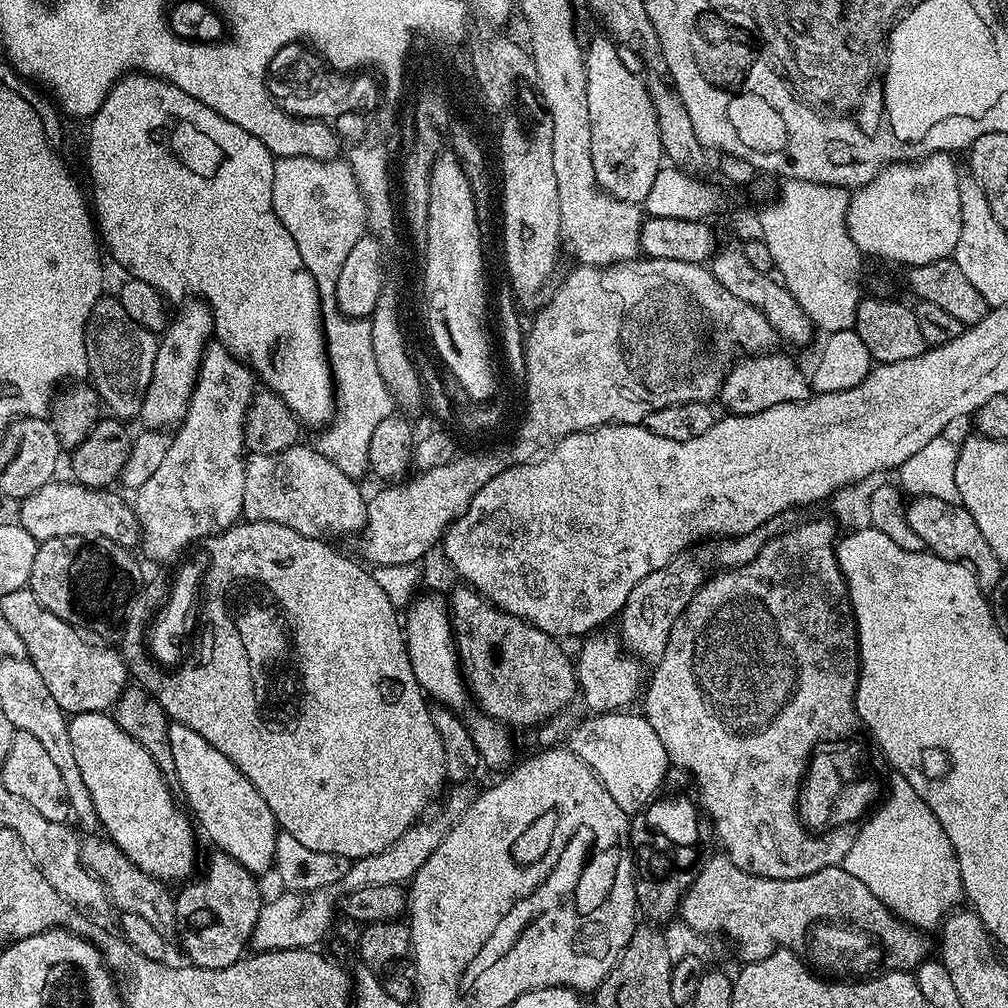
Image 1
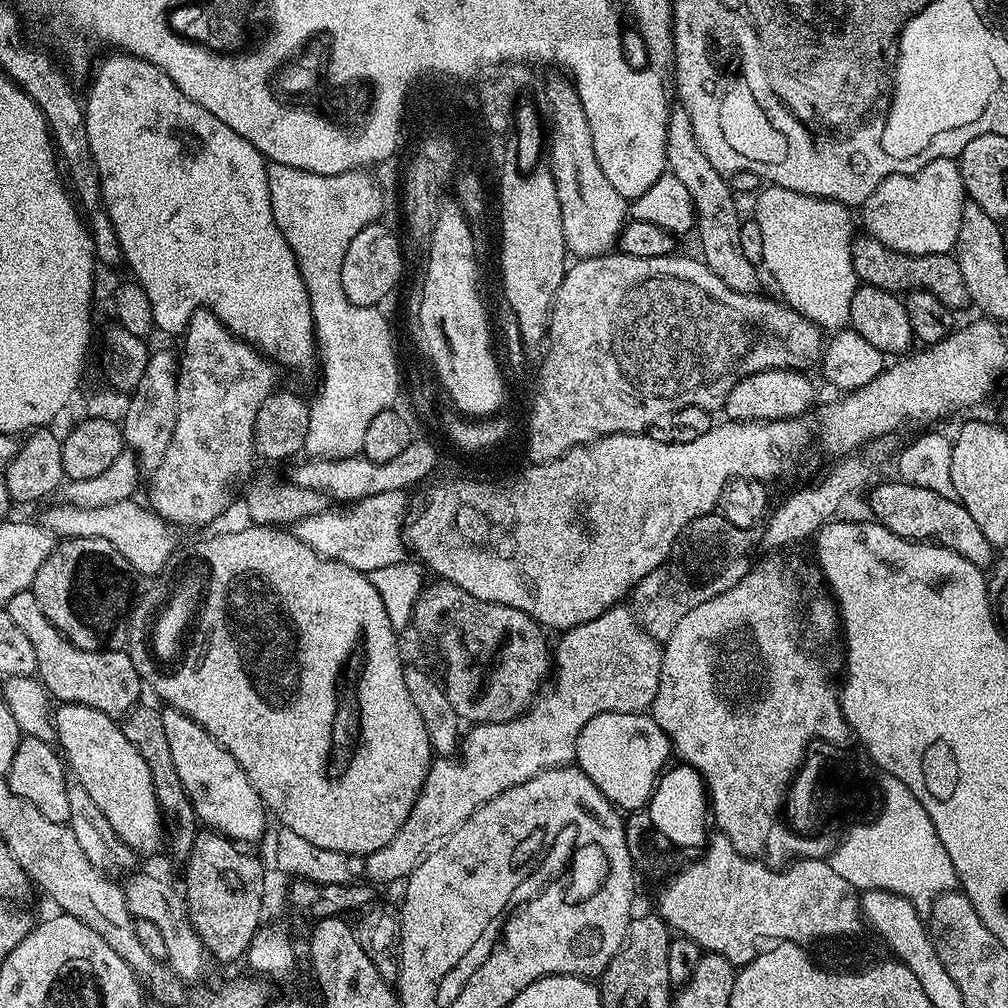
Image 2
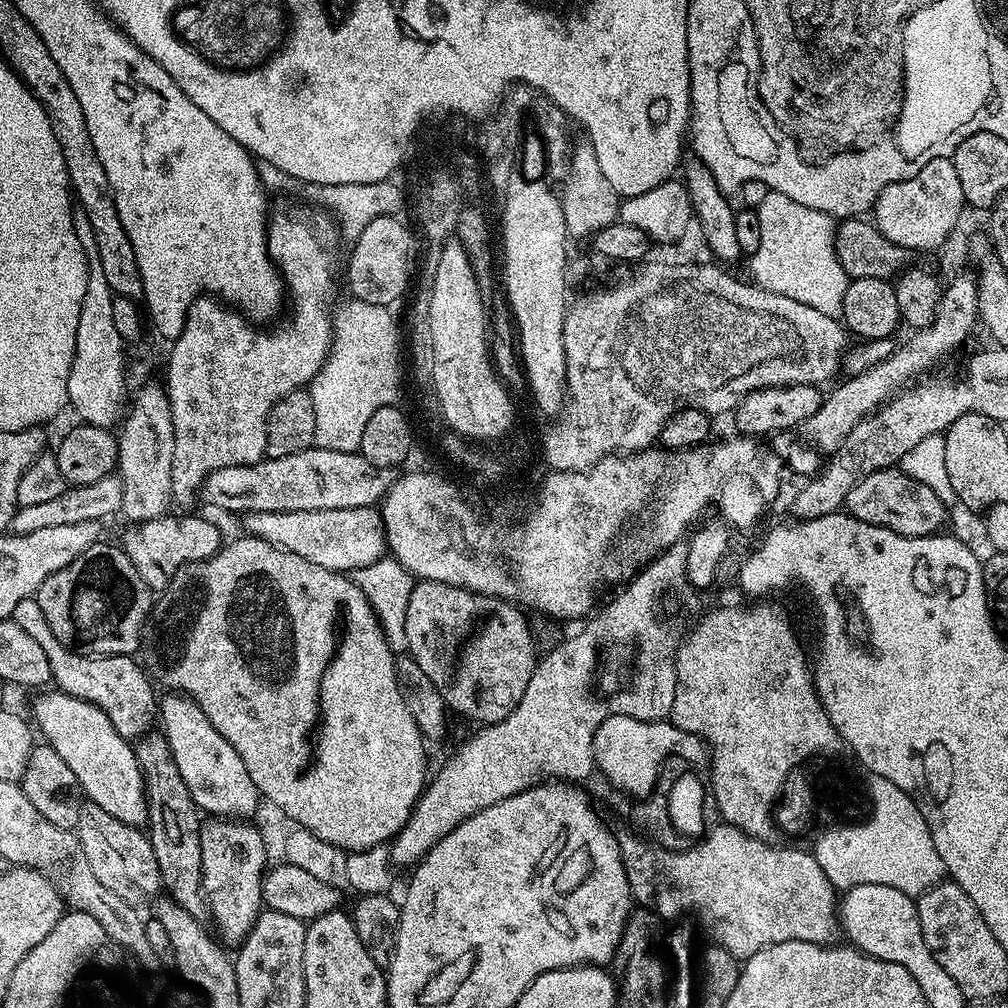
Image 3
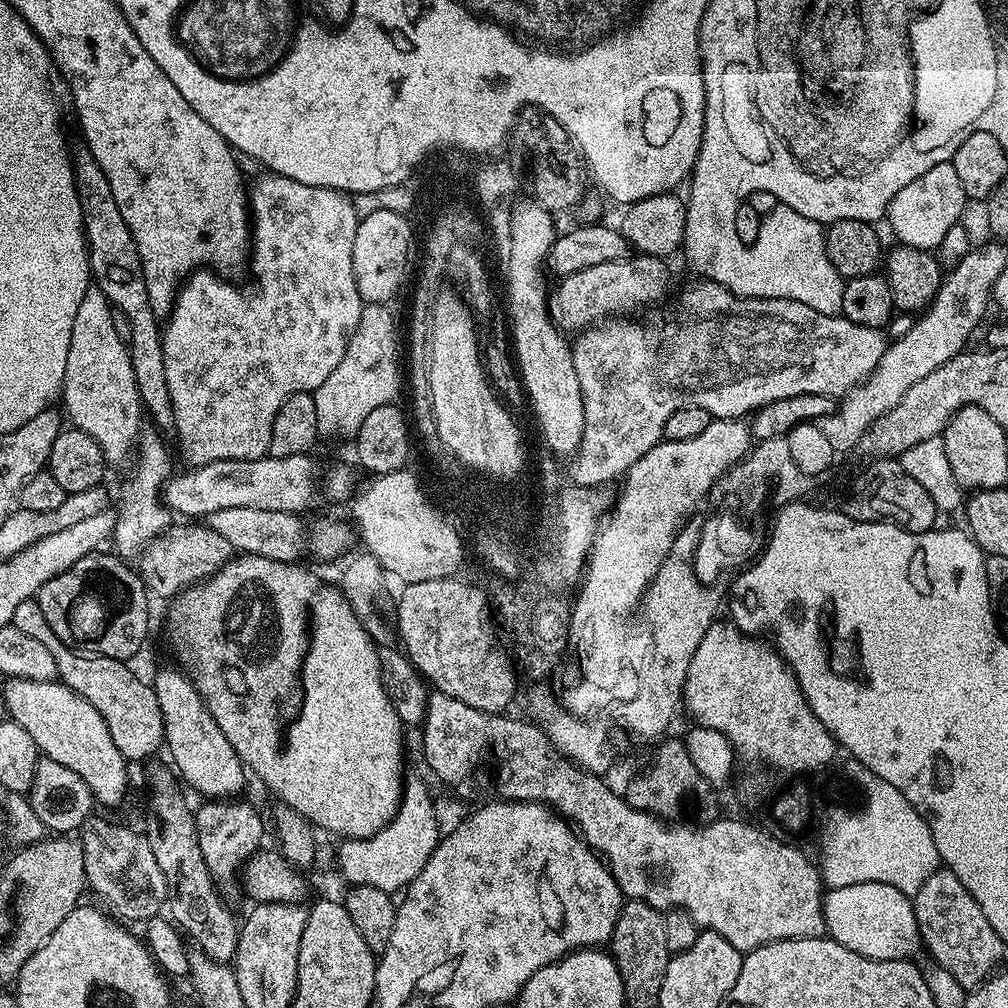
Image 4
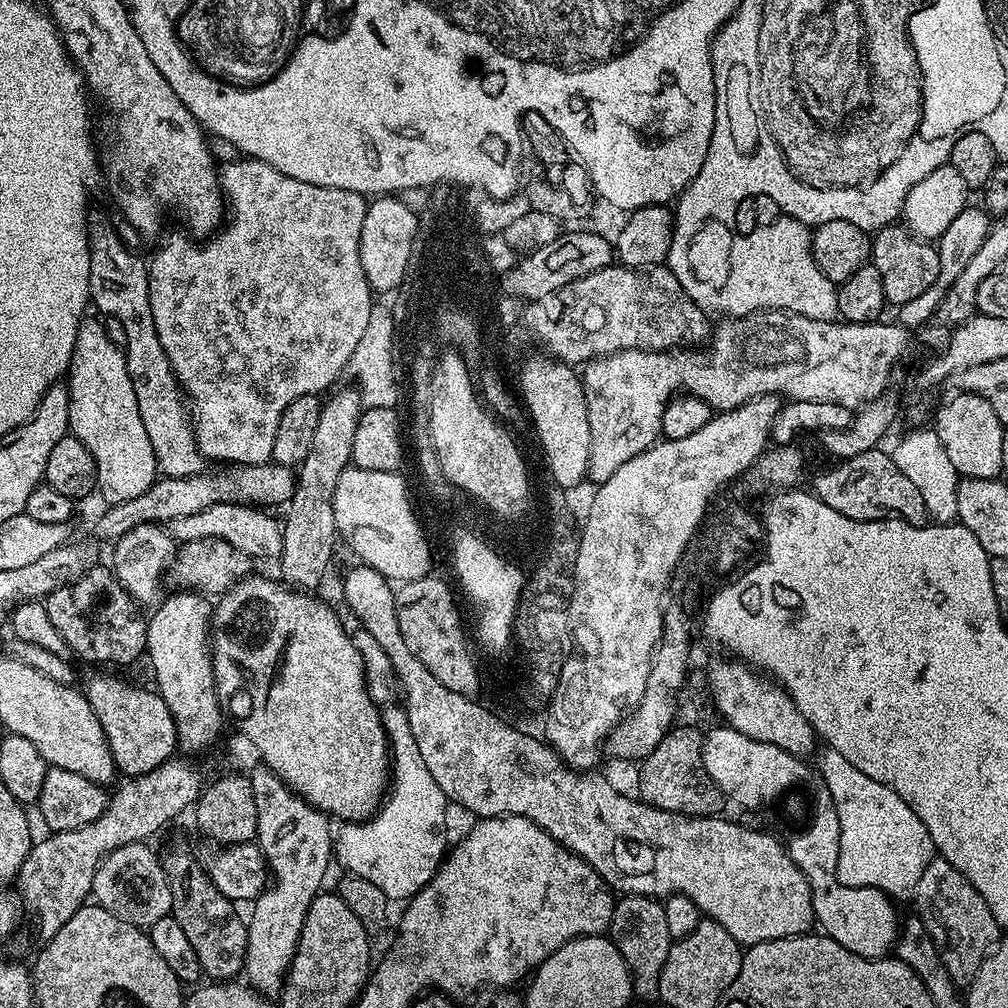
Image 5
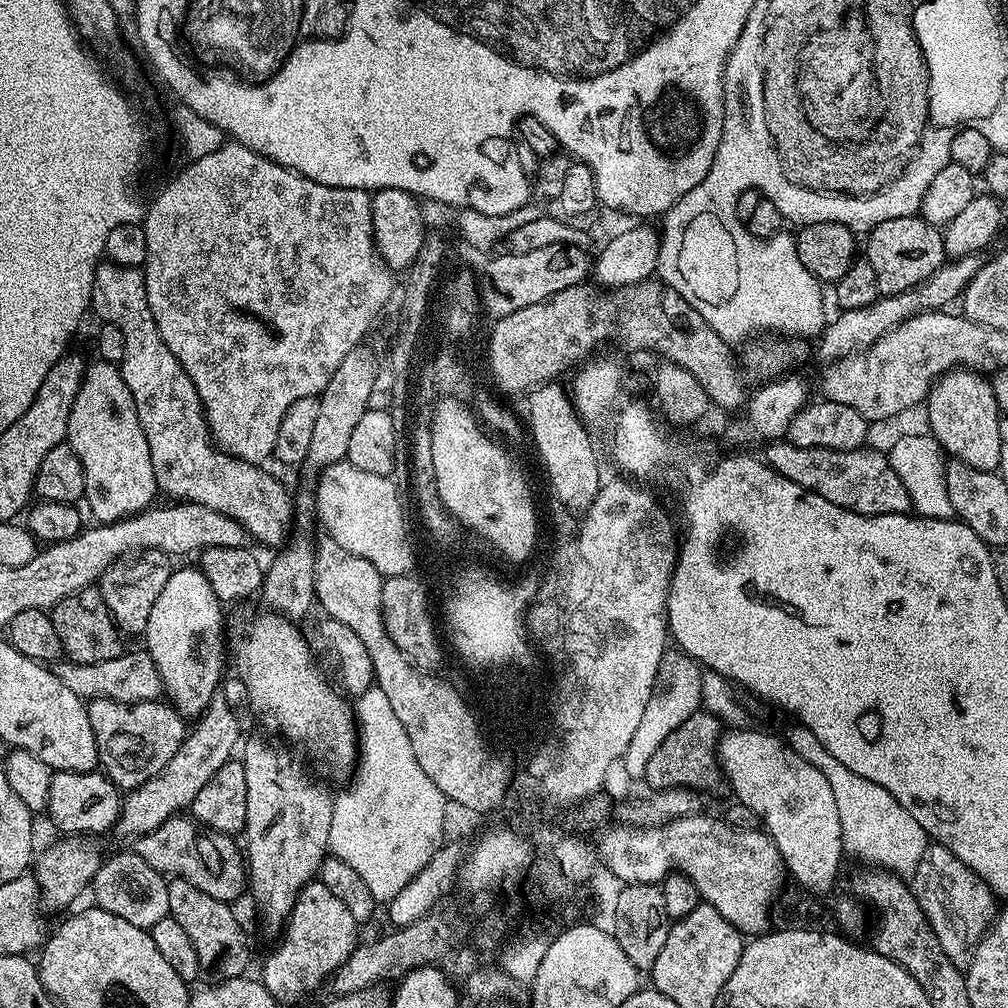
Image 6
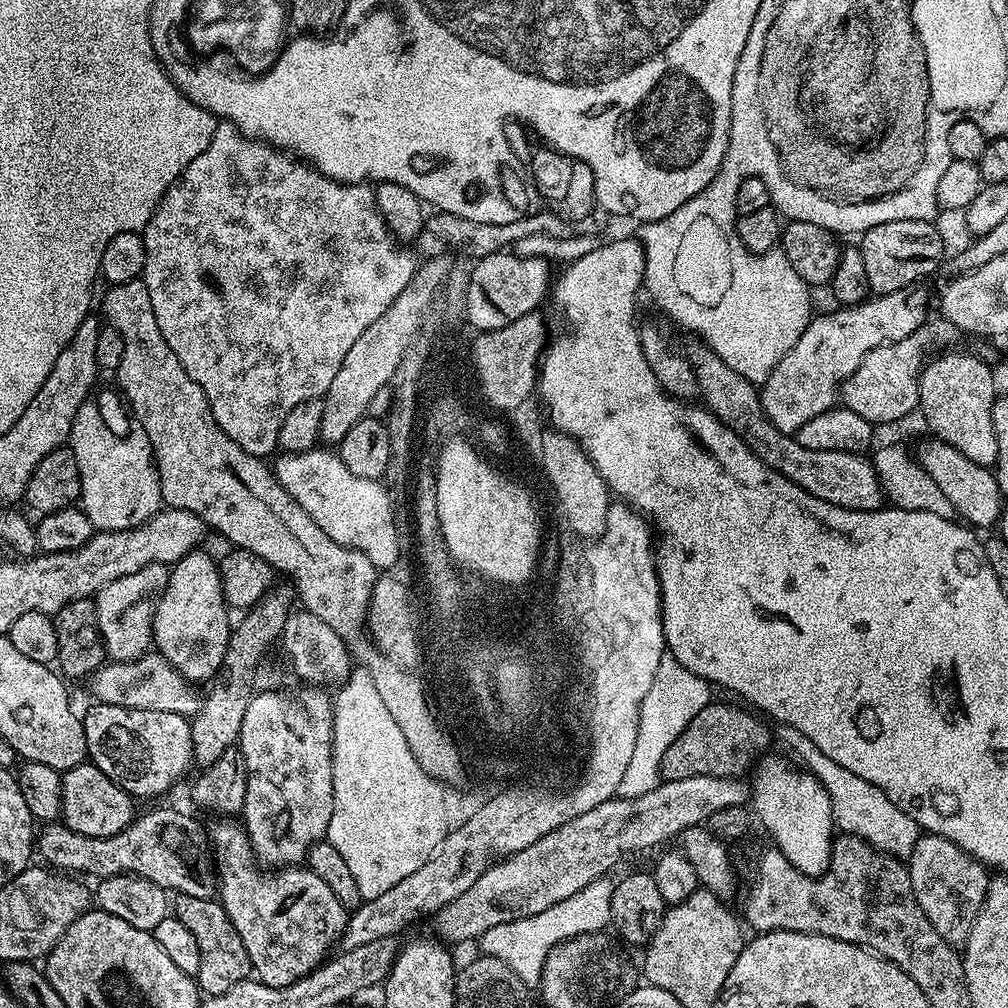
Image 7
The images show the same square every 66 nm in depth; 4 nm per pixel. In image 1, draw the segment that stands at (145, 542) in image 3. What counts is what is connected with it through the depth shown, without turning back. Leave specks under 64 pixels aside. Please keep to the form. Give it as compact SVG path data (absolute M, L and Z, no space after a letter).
M56 478L19 501L18 522L38 542L59 536L82 536L92 540L106 538L121 548L135 549L142 540L136 511L129 501L127 504L118 493L110 491Z

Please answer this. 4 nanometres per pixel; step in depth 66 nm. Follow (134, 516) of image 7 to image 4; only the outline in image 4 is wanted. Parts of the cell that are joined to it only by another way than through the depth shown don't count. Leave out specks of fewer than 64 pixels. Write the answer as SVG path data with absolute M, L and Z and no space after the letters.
M90 286L86 290L74 316L62 393L62 405L64 404L63 411L66 413L67 423L71 427L82 430L82 434L90 434L90 438L98 442L105 461L109 465L120 464L127 456L129 459L142 435L142 427L140 428L142 405L138 386L134 382L134 366L128 354L127 343L115 333L113 311L100 288Z

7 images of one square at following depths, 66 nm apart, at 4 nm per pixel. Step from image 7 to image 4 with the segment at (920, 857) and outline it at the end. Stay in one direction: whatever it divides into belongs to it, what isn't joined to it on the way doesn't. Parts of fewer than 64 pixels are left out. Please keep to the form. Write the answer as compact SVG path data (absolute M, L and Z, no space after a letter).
M941 866L934 874L930 874L930 878L926 878L926 882L922 882L922 886L916 891L912 905L916 911L920 939L926 952L928 948L929 954L936 959L933 961L950 974L954 974L954 978L965 990L979 988L989 976L997 971L996 963L1003 958L1006 945L1002 942L1002 938L998 938L998 934L994 934L994 926L986 922L986 914L982 914L982 906L978 906L978 902L970 898L970 890L966 890L966 886L958 882L958 878L951 870Z

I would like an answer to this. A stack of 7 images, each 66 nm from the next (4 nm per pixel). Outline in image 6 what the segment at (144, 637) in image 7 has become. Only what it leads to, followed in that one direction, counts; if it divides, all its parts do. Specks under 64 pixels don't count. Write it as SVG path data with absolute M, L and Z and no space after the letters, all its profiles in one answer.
M158 550L139 553L135 558L117 562L104 571L98 581L101 594L112 615L112 621L121 633L139 637L146 630L146 622L150 618L150 609L158 602L158 594L162 594L162 586L174 571L173 557Z

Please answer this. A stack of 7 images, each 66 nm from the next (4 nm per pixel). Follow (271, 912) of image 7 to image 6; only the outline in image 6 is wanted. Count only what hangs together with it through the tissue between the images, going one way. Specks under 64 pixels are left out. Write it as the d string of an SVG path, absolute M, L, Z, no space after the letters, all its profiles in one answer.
M319 882L307 884L300 891L300 897L297 898L292 913L288 915L288 922L284 925L282 935L279 937L280 945L264 960L262 982L266 990L270 990L272 997L284 1006L302 999L307 992L318 991L323 984L325 987L331 981L332 975L344 965L346 958L350 958L350 954L356 949L358 943L356 928L358 928L358 922L354 914L346 910L346 902L342 902L338 894L330 894L330 890L326 890L326 886Z

